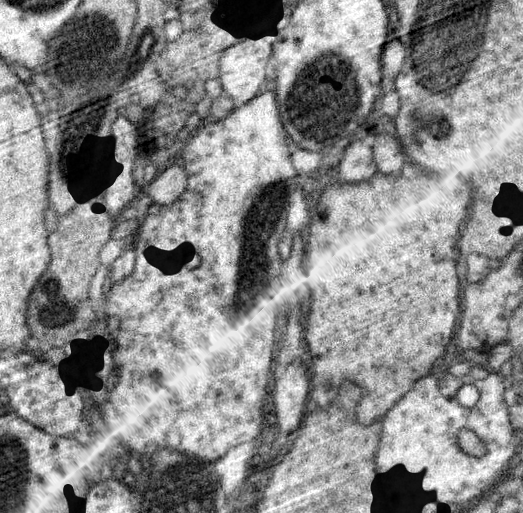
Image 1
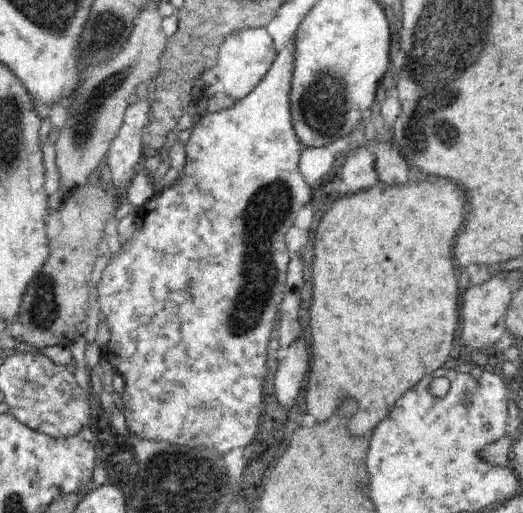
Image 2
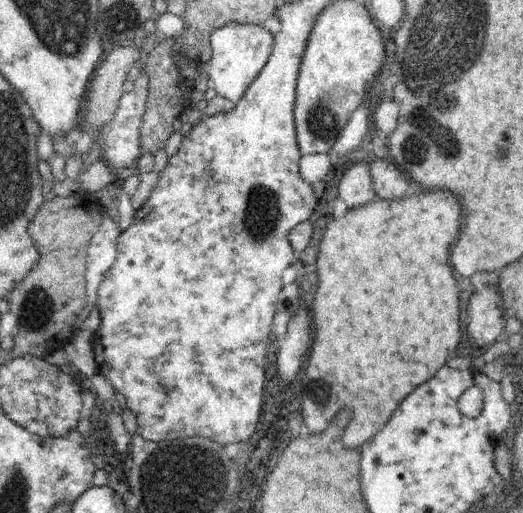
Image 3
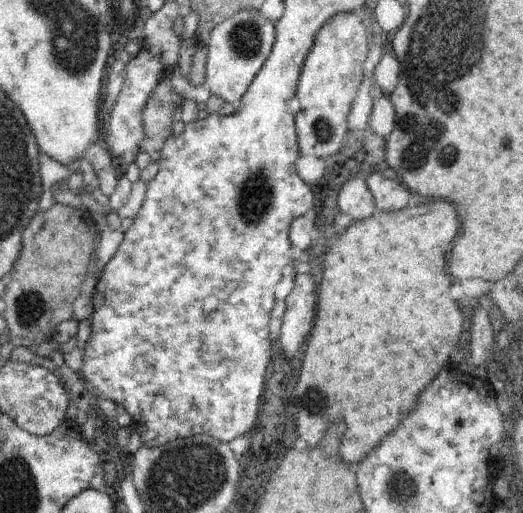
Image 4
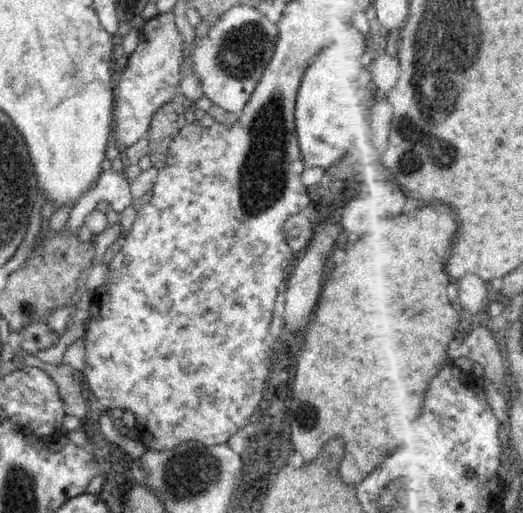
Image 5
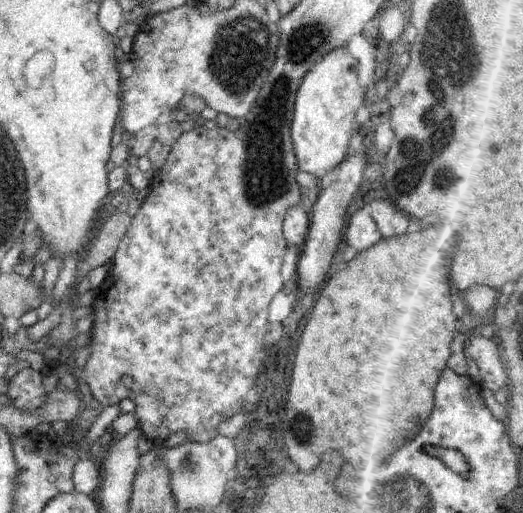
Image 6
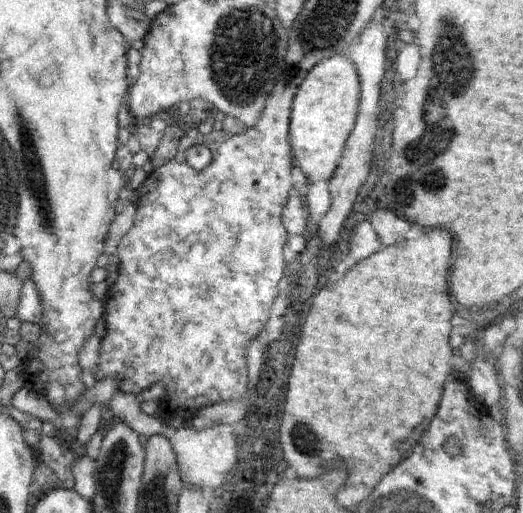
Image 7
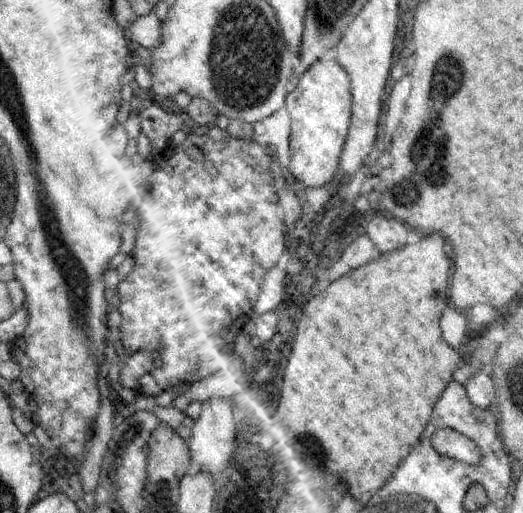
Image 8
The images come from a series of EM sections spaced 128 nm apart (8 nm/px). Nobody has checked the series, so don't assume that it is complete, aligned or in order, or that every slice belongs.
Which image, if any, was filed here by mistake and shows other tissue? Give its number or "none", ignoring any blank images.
none

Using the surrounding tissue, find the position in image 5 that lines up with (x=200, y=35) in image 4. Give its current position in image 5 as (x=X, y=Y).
(x=201, y=40)

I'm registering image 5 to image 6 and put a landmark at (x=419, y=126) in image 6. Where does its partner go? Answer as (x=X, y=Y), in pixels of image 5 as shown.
(x=419, y=117)

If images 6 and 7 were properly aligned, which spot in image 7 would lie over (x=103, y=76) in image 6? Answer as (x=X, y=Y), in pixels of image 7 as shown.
(x=104, y=72)

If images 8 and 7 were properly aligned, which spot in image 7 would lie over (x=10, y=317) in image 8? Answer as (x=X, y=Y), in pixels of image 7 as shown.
(x=8, y=313)

